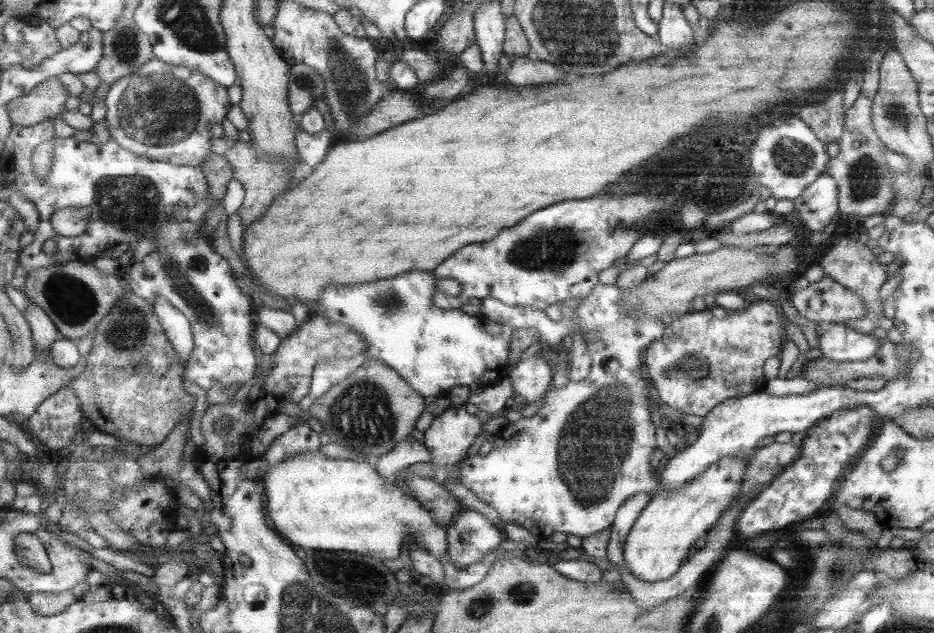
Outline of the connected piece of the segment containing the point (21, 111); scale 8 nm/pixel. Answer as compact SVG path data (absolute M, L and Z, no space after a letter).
M51 77L38 84L29 94L17 97L8 104L12 124L35 126L61 114L67 102L67 90L59 77Z

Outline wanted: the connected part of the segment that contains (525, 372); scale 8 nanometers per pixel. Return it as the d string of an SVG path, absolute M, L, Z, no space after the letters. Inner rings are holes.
M537 355L517 362L509 371L514 392L528 404L535 404L546 398L546 394L553 388L553 374L553 363Z

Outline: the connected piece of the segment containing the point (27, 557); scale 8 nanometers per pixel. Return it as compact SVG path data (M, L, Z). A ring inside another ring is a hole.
M23 533L15 539L15 552L23 566L48 573L52 562L43 541L34 534Z

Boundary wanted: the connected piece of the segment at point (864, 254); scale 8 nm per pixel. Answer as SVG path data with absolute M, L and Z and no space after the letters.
M843 237L839 241L828 245L828 250L824 252L819 260L818 266L823 270L824 277L828 277L847 288L848 291L859 295L859 298L866 306L866 316L873 321L883 316L882 307L879 305L878 290L887 276L887 266L880 266L877 262L877 251L870 249L864 244L860 244L856 238Z

